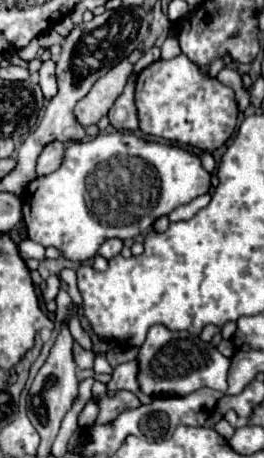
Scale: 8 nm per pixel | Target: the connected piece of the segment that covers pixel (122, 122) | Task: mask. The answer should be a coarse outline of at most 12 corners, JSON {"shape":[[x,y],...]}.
{"shape":[[133,72],[125,90],[109,110],[109,122],[119,132],[137,130],[133,102]]}

